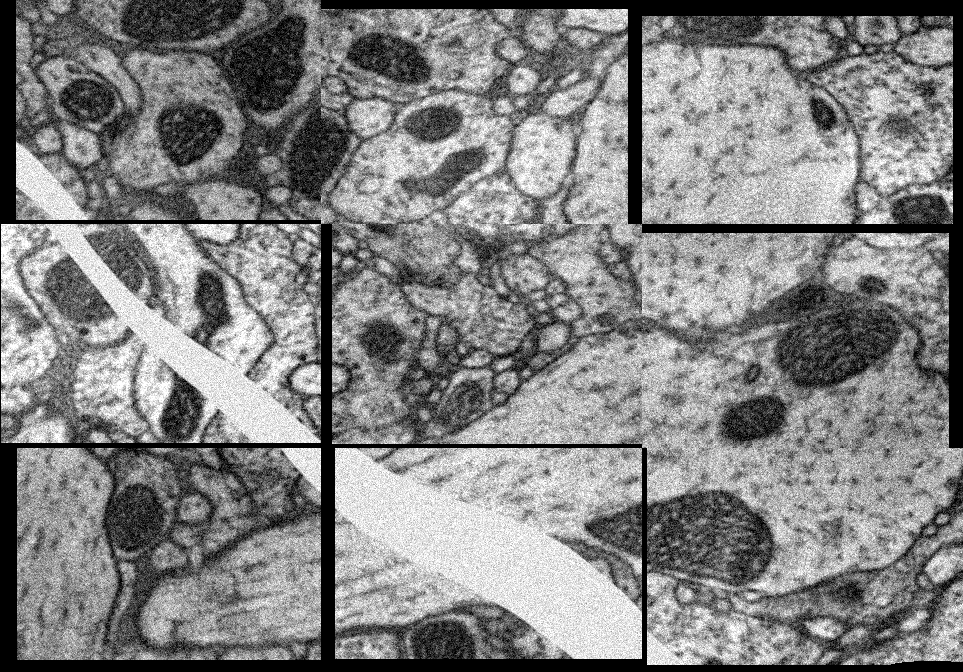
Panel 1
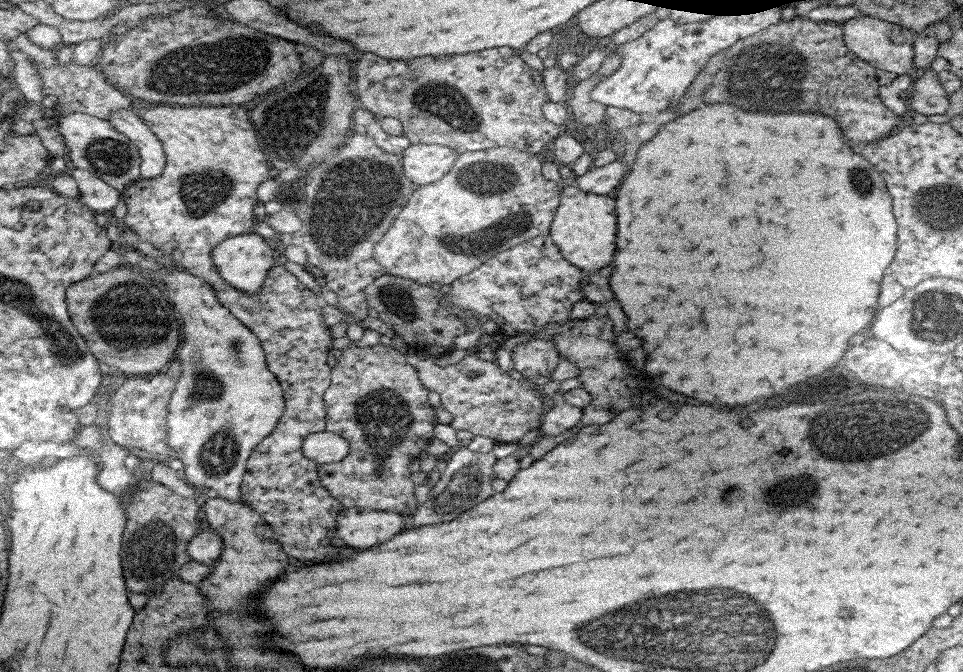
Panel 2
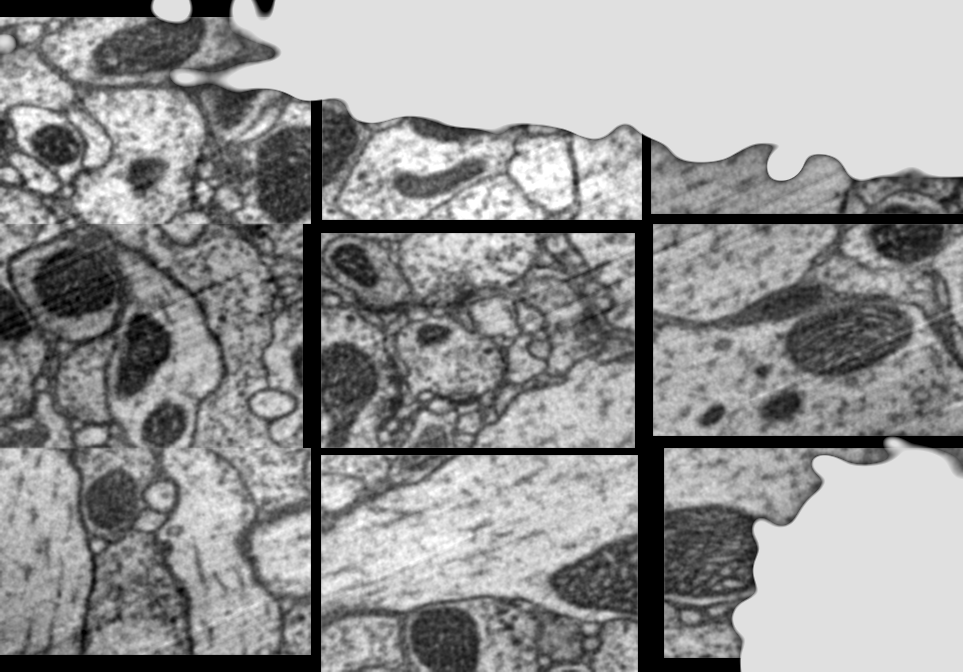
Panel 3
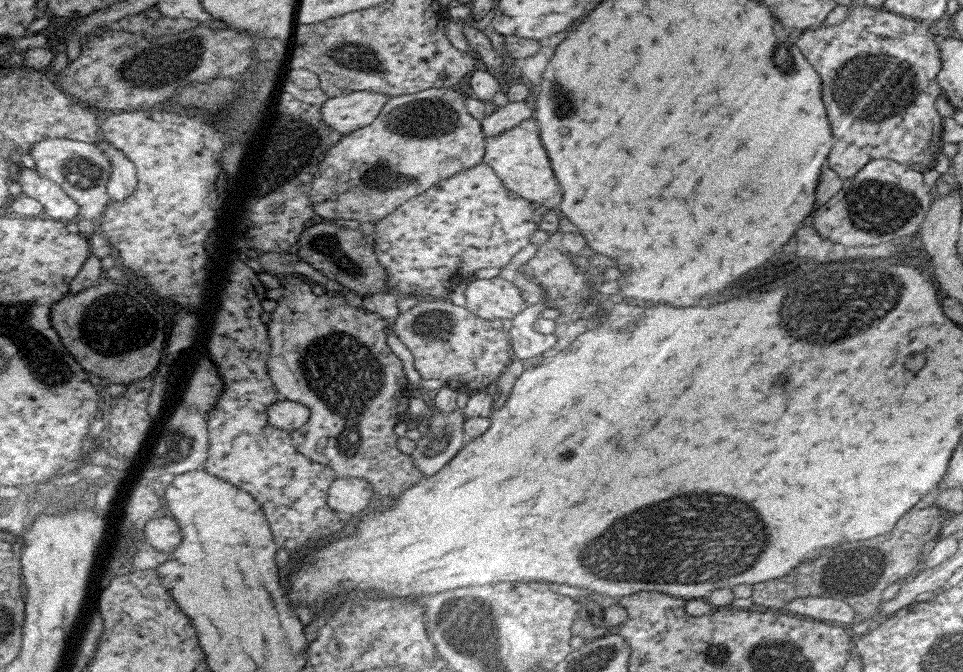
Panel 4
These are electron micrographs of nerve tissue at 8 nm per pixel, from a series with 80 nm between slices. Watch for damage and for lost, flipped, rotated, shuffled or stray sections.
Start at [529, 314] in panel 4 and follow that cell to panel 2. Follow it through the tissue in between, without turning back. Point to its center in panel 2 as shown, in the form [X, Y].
[562, 416]

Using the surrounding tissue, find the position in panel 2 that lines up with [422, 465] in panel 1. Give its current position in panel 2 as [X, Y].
[413, 554]

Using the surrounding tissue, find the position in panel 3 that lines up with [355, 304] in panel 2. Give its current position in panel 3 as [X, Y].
[297, 258]

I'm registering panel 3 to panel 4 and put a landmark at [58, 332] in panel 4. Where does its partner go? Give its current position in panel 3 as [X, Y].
[17, 287]

